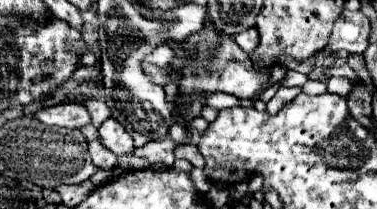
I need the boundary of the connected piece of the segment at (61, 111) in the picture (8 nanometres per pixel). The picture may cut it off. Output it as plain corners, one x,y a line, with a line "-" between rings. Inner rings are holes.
62,103
56,107
46,107
36,113
36,119
40,119
46,125
56,127
68,127
68,129
82,129
90,123
90,113
80,103

